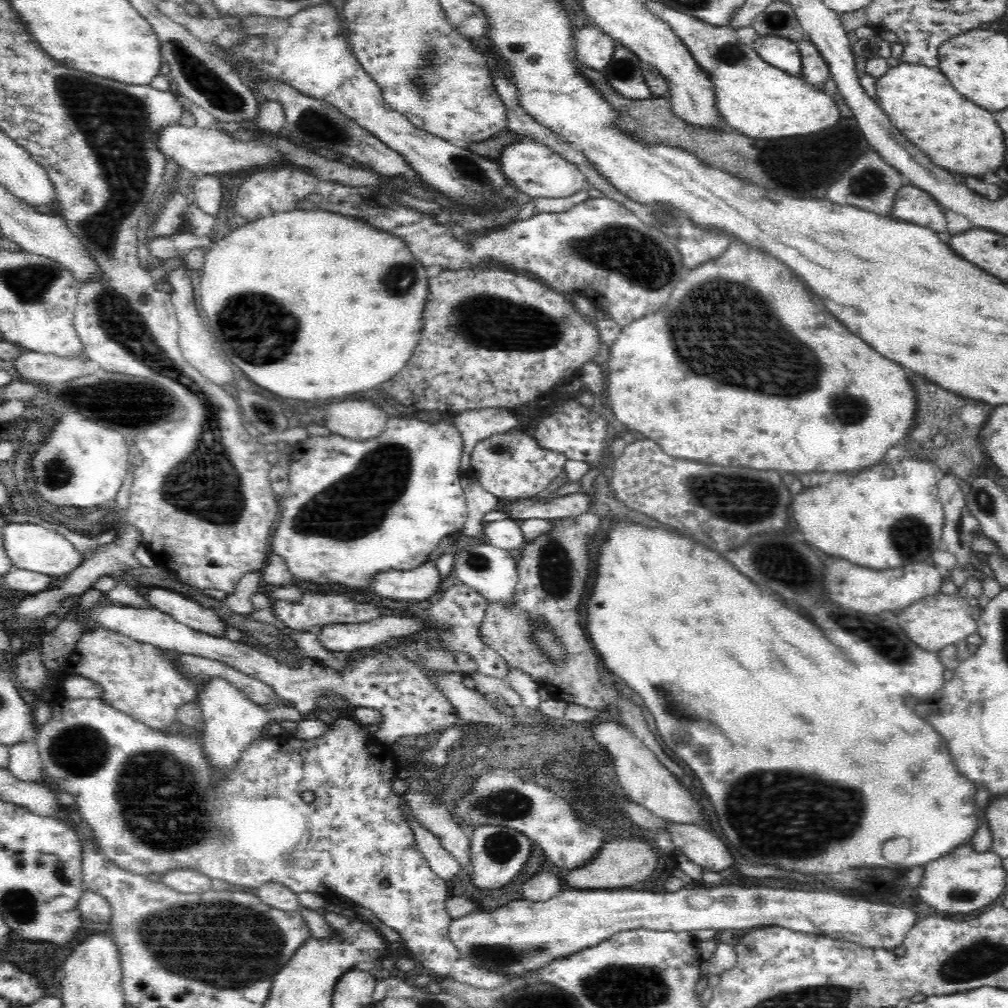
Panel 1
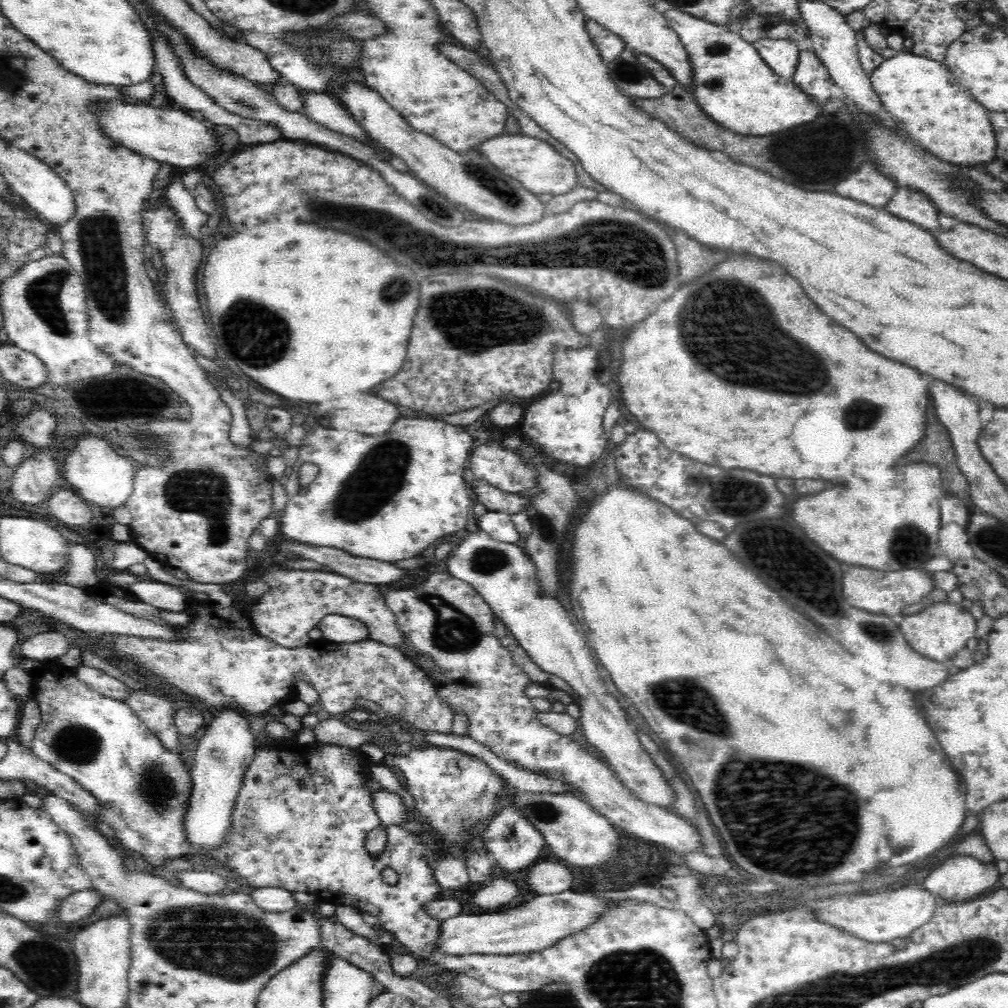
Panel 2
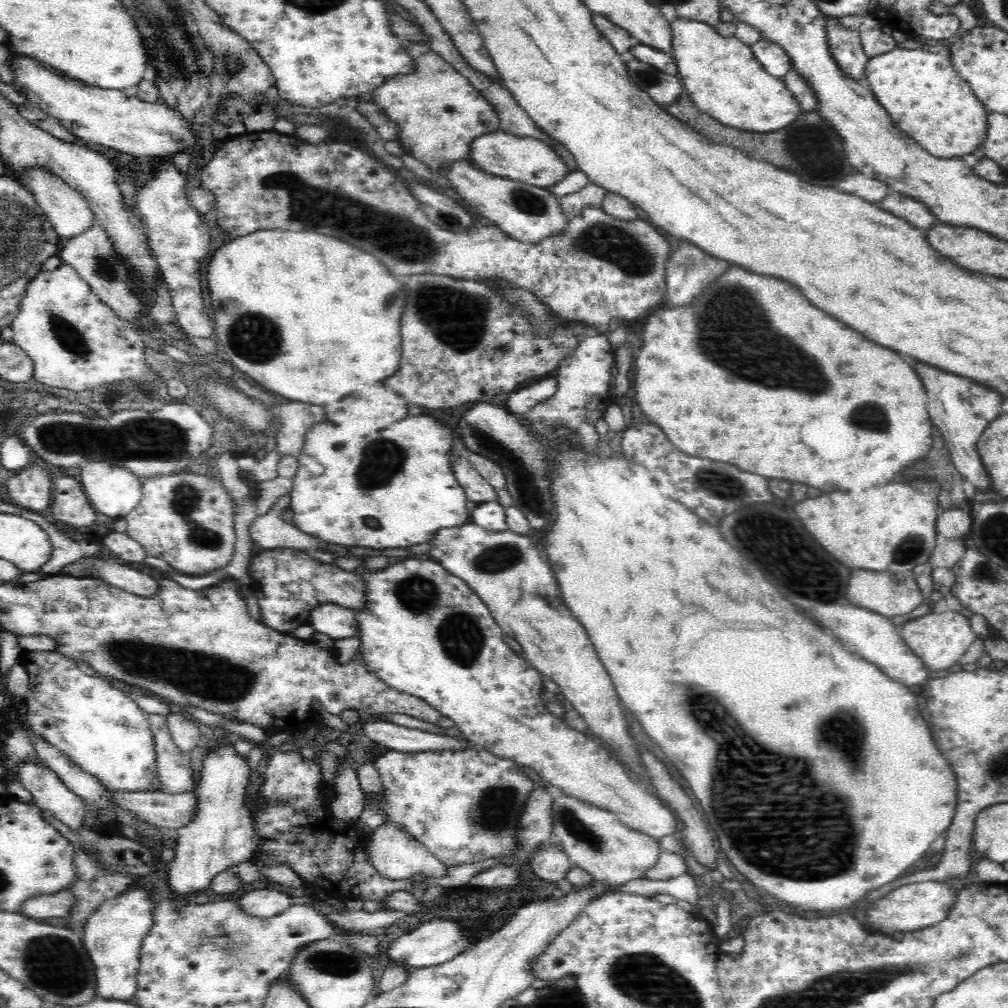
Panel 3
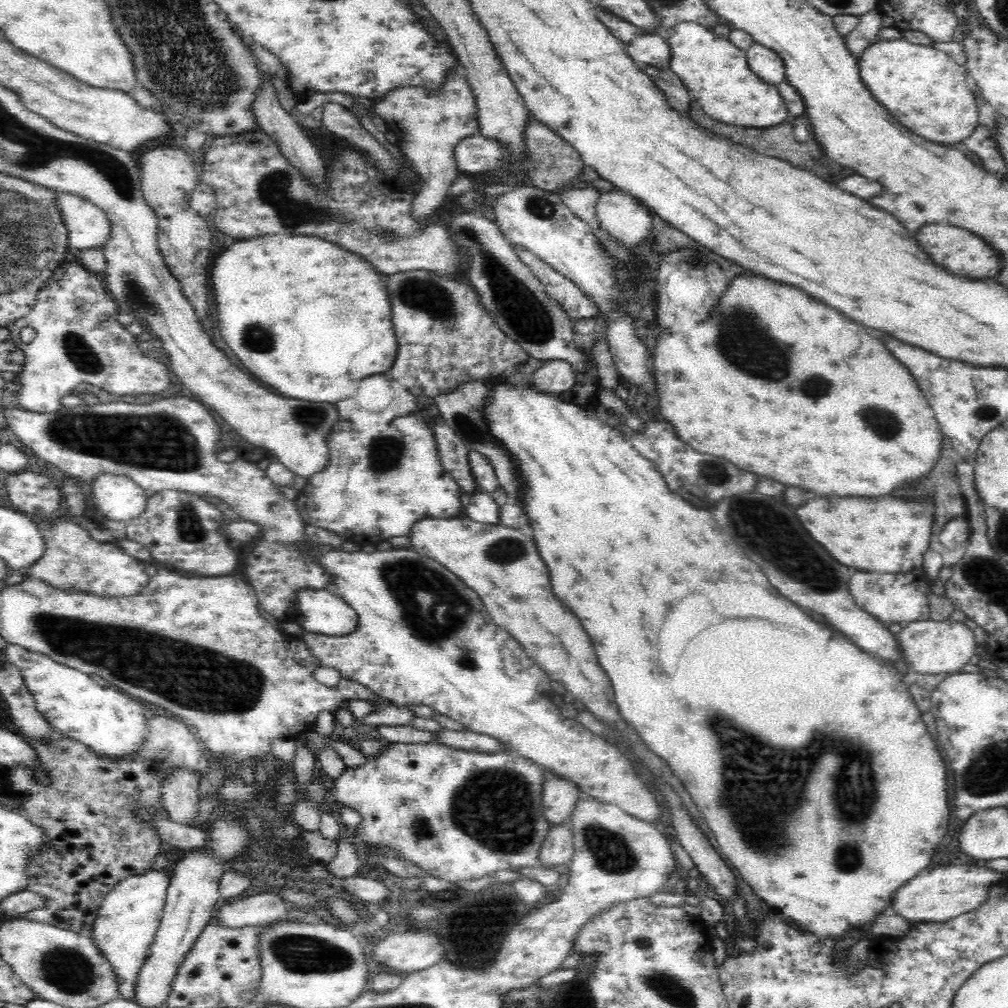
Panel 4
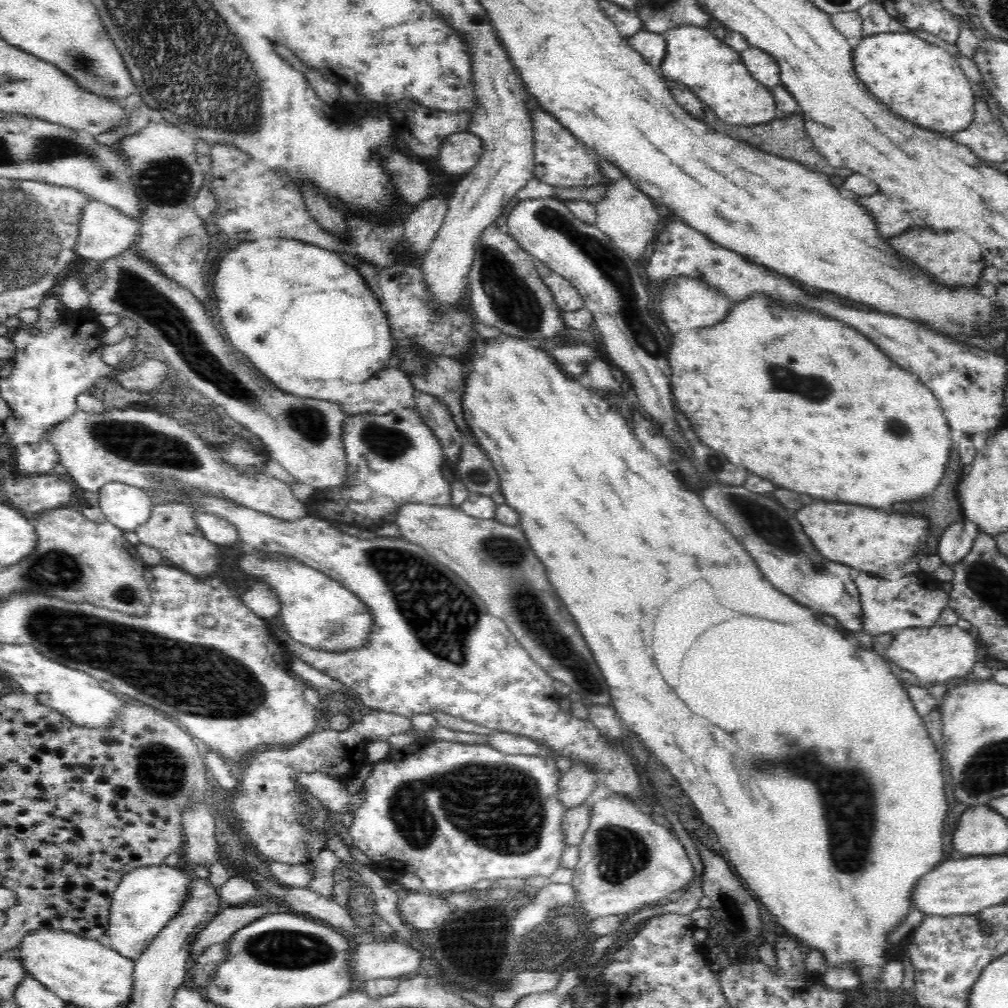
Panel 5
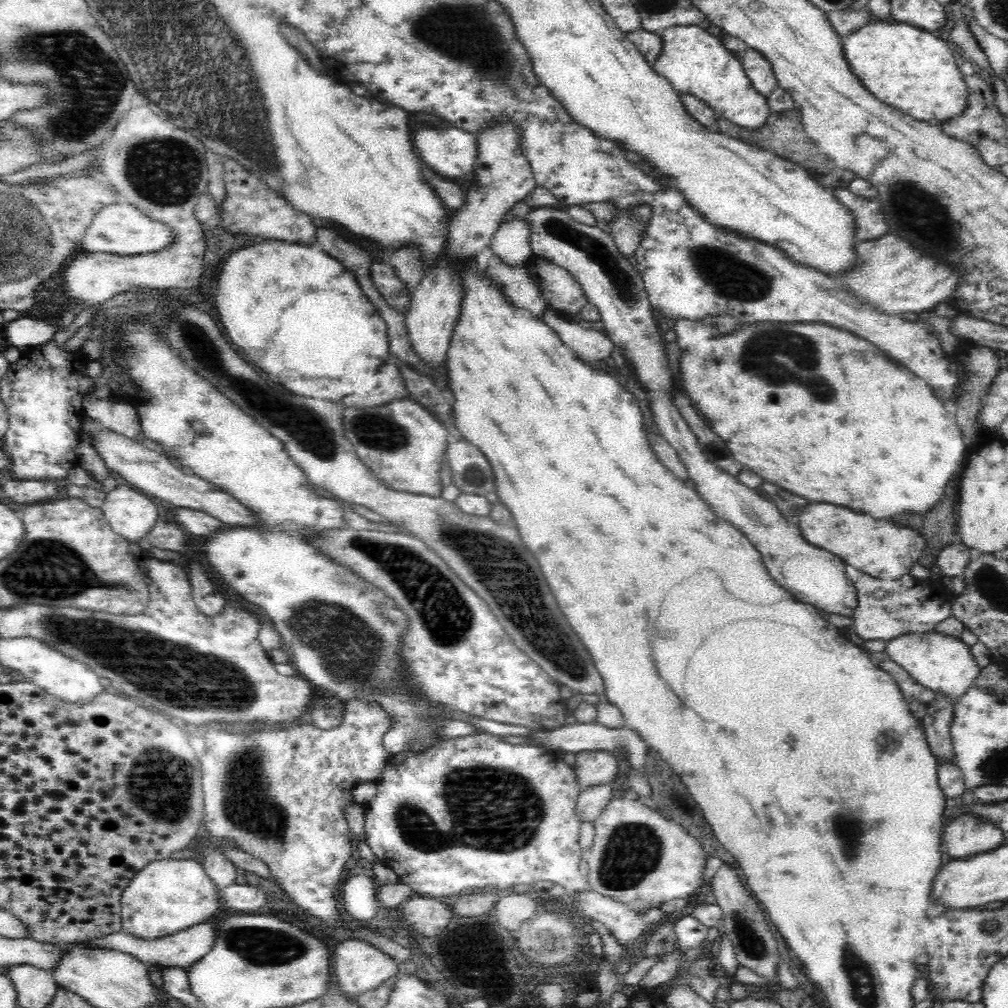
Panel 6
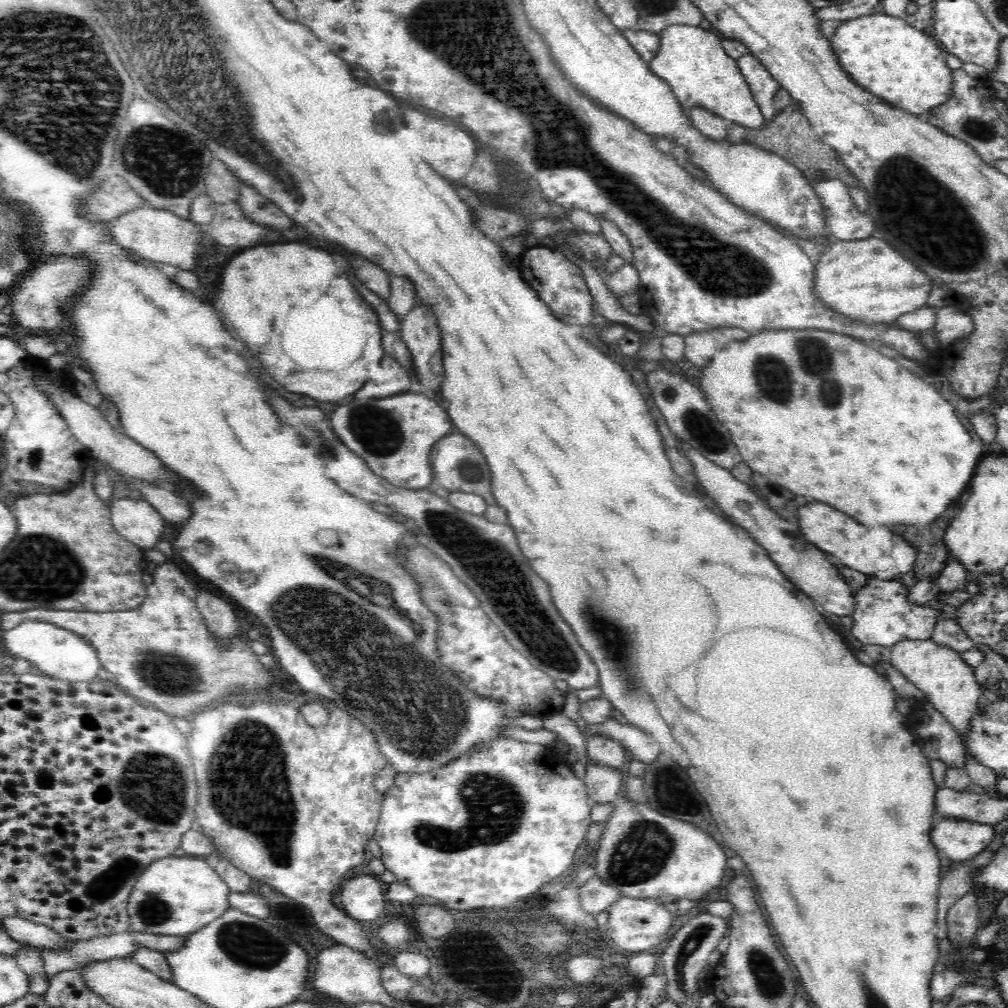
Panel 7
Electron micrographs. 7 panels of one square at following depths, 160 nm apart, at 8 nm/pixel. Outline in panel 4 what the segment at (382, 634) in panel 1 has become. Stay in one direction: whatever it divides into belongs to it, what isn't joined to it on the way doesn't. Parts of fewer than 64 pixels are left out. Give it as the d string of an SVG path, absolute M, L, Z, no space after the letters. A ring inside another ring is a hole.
M301 588L295 592L298 619L303 633L322 634L325 637L347 637L357 628L354 607L332 594L329 588Z

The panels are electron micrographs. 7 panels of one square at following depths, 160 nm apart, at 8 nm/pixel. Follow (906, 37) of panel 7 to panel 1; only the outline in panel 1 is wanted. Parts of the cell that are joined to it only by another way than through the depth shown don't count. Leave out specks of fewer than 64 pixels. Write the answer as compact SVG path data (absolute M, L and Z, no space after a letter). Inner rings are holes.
M900 62L896 66L889 66L888 70L877 78L875 88L879 105L888 118L910 142L914 142L928 156L933 164L957 174L960 178L974 176L977 179L983 179L988 173L995 174L996 170L1005 164L1007 149L1004 133L992 112L960 94L939 68Z

